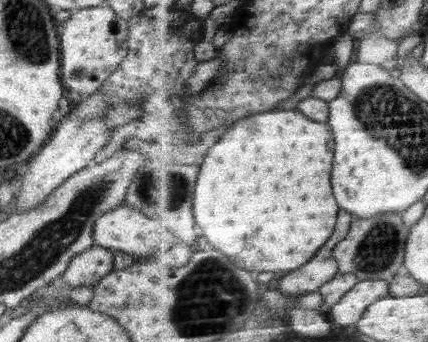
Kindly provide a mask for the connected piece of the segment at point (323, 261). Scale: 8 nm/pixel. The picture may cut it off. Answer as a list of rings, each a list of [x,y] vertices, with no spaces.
[[[317,255],[309,264],[286,273],[279,285],[281,293],[287,295],[307,294],[319,291],[340,274],[340,263],[334,257]]]

